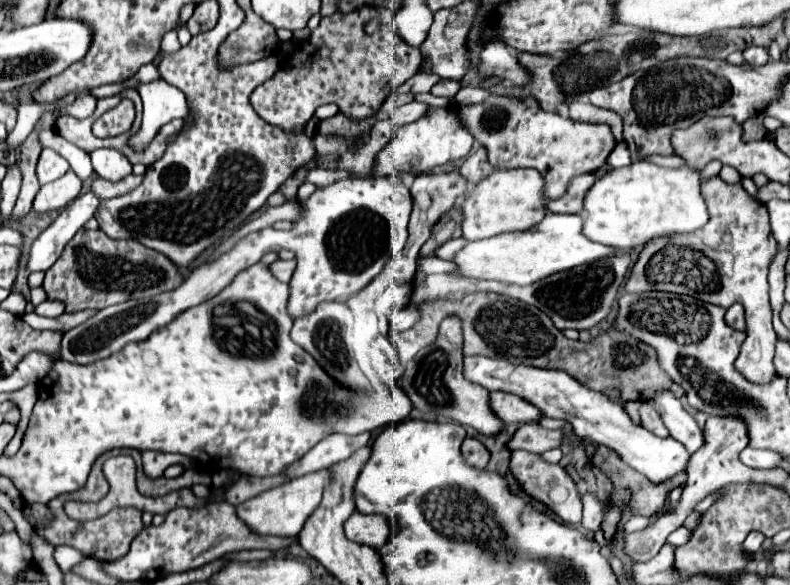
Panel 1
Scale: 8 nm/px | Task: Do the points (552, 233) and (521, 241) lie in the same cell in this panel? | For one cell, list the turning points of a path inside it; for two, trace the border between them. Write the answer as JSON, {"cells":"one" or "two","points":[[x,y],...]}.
{"cells":"one","points":[[536,240]]}

